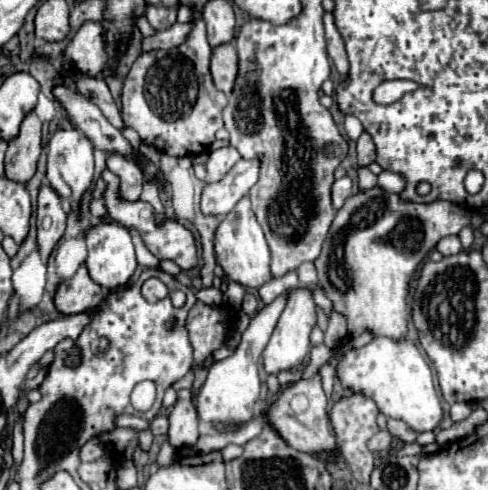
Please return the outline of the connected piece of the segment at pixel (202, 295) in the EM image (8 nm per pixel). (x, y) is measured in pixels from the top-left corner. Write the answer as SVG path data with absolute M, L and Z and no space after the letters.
M209 287L209 289L201 289L197 291L197 299L207 303L207 305L217 305L217 307L223 307L223 295L219 289L215 287Z

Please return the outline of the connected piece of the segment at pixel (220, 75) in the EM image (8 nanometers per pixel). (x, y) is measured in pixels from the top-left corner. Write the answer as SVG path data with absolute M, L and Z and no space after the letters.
M225 43L213 49L211 75L219 91L227 95L233 91L233 81L237 79L237 49L231 43Z

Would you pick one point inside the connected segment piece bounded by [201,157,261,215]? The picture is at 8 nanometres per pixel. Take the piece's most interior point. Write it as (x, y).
(219, 198)

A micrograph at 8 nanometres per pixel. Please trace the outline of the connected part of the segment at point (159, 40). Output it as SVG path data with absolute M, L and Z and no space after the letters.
M175 23L173 27L169 27L165 31L157 31L153 37L143 39L143 51L173 49L173 47L181 45L181 41L187 41L191 29L193 29L193 23Z

